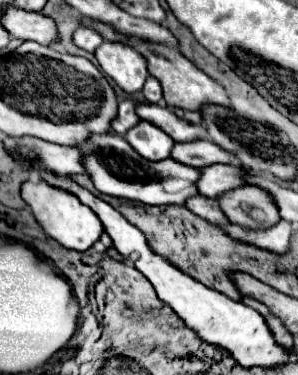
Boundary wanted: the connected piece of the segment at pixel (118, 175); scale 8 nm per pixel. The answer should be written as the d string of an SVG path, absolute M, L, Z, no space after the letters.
M103 132L103 134L91 134L85 142L77 144L81 152L81 162L85 166L85 172L93 180L95 188L101 194L117 196L117 198L129 198L139 200L143 204L161 206L161 204L179 204L183 206L185 200L193 194L197 194L197 180L199 170L191 166L183 166L171 158L161 162L149 162L143 160L119 134L115 132Z

